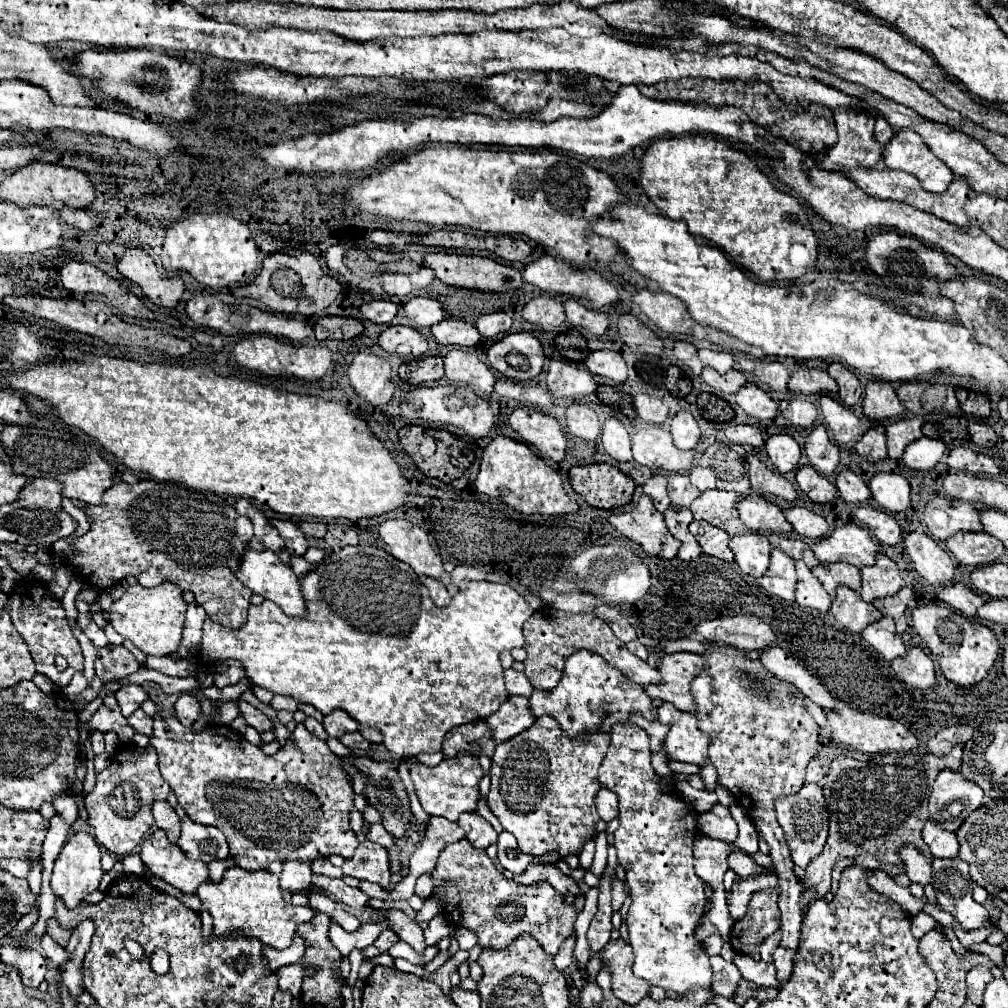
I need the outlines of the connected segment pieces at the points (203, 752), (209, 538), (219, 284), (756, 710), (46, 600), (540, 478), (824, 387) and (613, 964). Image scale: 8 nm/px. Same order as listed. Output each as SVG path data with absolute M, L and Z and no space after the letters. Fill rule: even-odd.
M176 716L154 720L150 744L158 754L162 778L170 784L178 804L194 822L220 828L226 834L232 860L244 870L266 870L274 860L312 862L330 854L348 858L360 844L350 826L354 790L348 780L348 772L344 770L346 762L336 756L324 740L308 732L304 724L296 724L286 744L274 756L266 756L226 724L212 722L206 724L204 730L192 730L182 726Z
M140 480L136 484L114 484L104 492L102 504L88 506L90 530L84 536L66 536L54 542L54 556L64 564L72 566L82 584L94 590L108 590L114 582L122 582L126 576L134 576L142 586L156 586L164 580L174 582L180 590L190 590L196 596L196 602L204 606L206 614L226 626L238 628L246 620L246 612L250 606L252 590L244 588L232 576L232 568L236 568L236 556L240 556L242 548L248 546L252 538L252 522L246 516L240 516L230 498L218 496L214 492L198 492L170 482L156 480Z
M198 212L176 222L164 238L160 260L168 270L186 270L208 288L224 288L228 284L246 282L258 266L258 246L248 226L224 212Z
M716 644L704 658L704 672L692 682L696 718L700 730L712 738L708 758L718 770L718 784L736 796L738 806L750 814L752 824L770 846L770 858L780 880L778 905L782 914L782 942L774 952L774 966L780 984L784 984L792 974L792 958L800 940L802 910L798 900L802 886L792 886L796 882L794 864L776 820L774 800L796 794L802 788L806 766L818 752L818 726L800 698L790 692L794 686L766 672L760 660L748 660L742 652L730 650L726 644Z
M22 580L10 594L10 602L8 602L6 610L12 616L12 624L16 626L20 636L26 640L26 644L32 652L32 658L36 662L36 672L48 676L52 682L56 682L60 688L64 688L70 684L70 680L76 672L84 670L82 648L80 648L78 640L74 638L72 628L68 626L64 608L58 600L54 600L54 596L50 596L48 588L42 582ZM56 656L64 656L68 660L68 668L64 672L60 672L56 668L56 664L54 664Z
M506 436L494 438L482 452L480 470L476 476L476 490L502 500L506 506L522 514L572 514L578 510L578 504L564 492L558 472L548 466L540 456L536 456L526 444L516 442Z
M798 368L788 382L790 392L802 394L806 398L820 398L822 394L836 396L838 384L822 370L816 368Z
M622 938L610 940L600 952L602 964L612 968L612 992L624 1004L638 1004L644 996L650 994L650 984L632 972L632 946Z

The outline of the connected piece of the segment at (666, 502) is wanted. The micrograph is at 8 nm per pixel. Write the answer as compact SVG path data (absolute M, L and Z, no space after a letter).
M658 474L658 476L652 476L646 484L644 484L644 494L648 494L652 500L654 500L654 506L660 510L660 512L666 512L668 506L670 506L670 496L668 496L668 480L666 476Z

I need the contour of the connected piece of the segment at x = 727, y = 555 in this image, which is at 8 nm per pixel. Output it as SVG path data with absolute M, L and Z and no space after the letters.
M692 522L690 524L690 532L694 534L694 538L698 540L698 544L702 546L702 552L708 556L716 556L724 562L734 562L734 552L728 546L728 534L712 524L704 524L704 522Z

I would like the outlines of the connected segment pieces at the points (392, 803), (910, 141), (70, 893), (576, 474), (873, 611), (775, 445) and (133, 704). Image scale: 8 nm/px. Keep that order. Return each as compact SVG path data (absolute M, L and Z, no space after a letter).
M358 758L356 768L370 776L364 794L382 814L384 828L394 836L394 840L402 838L408 824L414 820L414 814L398 770L390 762L376 762L370 758Z
M900 130L890 144L884 146L884 164L892 170L914 174L928 192L944 192L956 178L912 130Z
M76 832L76 834L72 834L66 840L66 844L62 846L58 858L54 860L54 872L52 872L50 886L52 886L54 894L60 896L68 908L74 908L88 894L92 894L98 888L100 878L102 878L100 854L102 854L102 850L100 850L96 838L92 834L88 834L88 832Z
M610 464L570 468L570 486L594 508L620 508L632 500L634 480Z
M844 586L838 588L838 594L832 600L830 612L838 624L842 624L852 632L862 632L868 624L882 618L882 612L874 604L860 600L858 592Z
M776 434L766 440L766 452L772 464L778 468L780 474L792 472L798 468L800 460L800 446L798 442L788 434Z
M124 686L124 688L120 688L116 694L116 700L118 700L118 704L120 704L120 710L122 710L122 714L124 716L130 716L136 708L140 708L140 704L148 698L148 694L140 688L140 686Z

